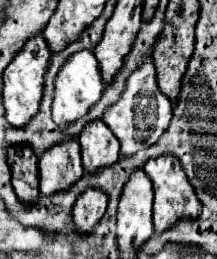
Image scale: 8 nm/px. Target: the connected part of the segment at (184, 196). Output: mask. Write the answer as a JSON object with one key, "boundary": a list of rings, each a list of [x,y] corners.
{"boundary":[[[161,156],[155,160],[149,160],[143,168],[143,172],[147,172],[147,176],[151,178],[153,184],[153,192],[155,192],[155,202],[153,202],[153,224],[155,224],[155,232],[161,234],[163,230],[167,230],[167,226],[173,226],[175,222],[179,222],[179,218],[187,218],[187,220],[195,220],[201,214],[201,202],[195,196],[193,186],[189,184],[179,160],[175,156]]]}

